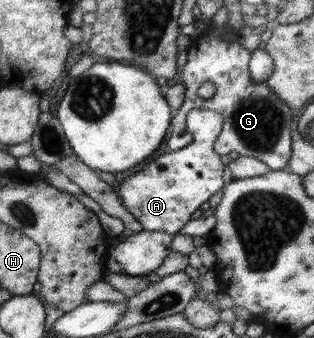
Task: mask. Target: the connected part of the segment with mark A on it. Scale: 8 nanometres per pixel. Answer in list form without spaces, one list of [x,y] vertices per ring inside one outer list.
[[[191,109],[186,118],[186,126],[192,136],[191,143],[179,150],[157,156],[143,170],[135,172],[133,176],[127,176],[123,182],[115,185],[120,204],[147,232],[175,234],[187,224],[189,216],[199,209],[205,200],[223,188],[221,172],[224,165],[212,146],[221,132],[223,118],[209,109]]]

